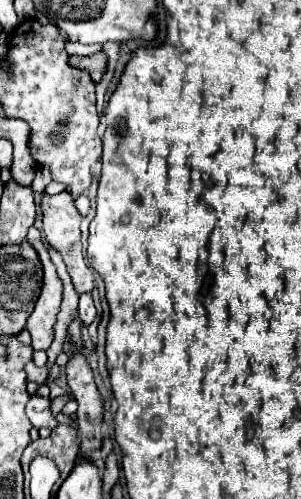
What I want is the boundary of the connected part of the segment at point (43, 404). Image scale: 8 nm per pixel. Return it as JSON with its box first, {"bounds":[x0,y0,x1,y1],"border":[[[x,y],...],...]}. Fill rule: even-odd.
{"bounds":[26,395,58,429],"border":[[[32,395],[26,405],[26,415],[30,419],[30,423],[40,429],[40,427],[48,427],[48,429],[54,429],[58,423],[50,411],[50,399],[42,399],[42,397],[36,397]]]}

